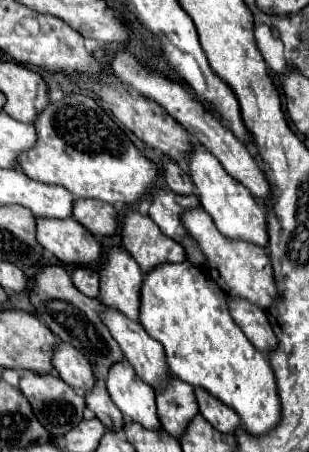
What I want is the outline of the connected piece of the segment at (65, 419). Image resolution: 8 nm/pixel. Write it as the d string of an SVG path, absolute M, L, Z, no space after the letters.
M23 371L21 383L19 383L21 393L27 397L29 405L33 407L33 413L37 415L39 423L51 433L51 435L63 435L65 431L73 429L81 419L83 419L83 409L85 401L79 397L69 385L63 383L53 373L33 373L33 371Z

